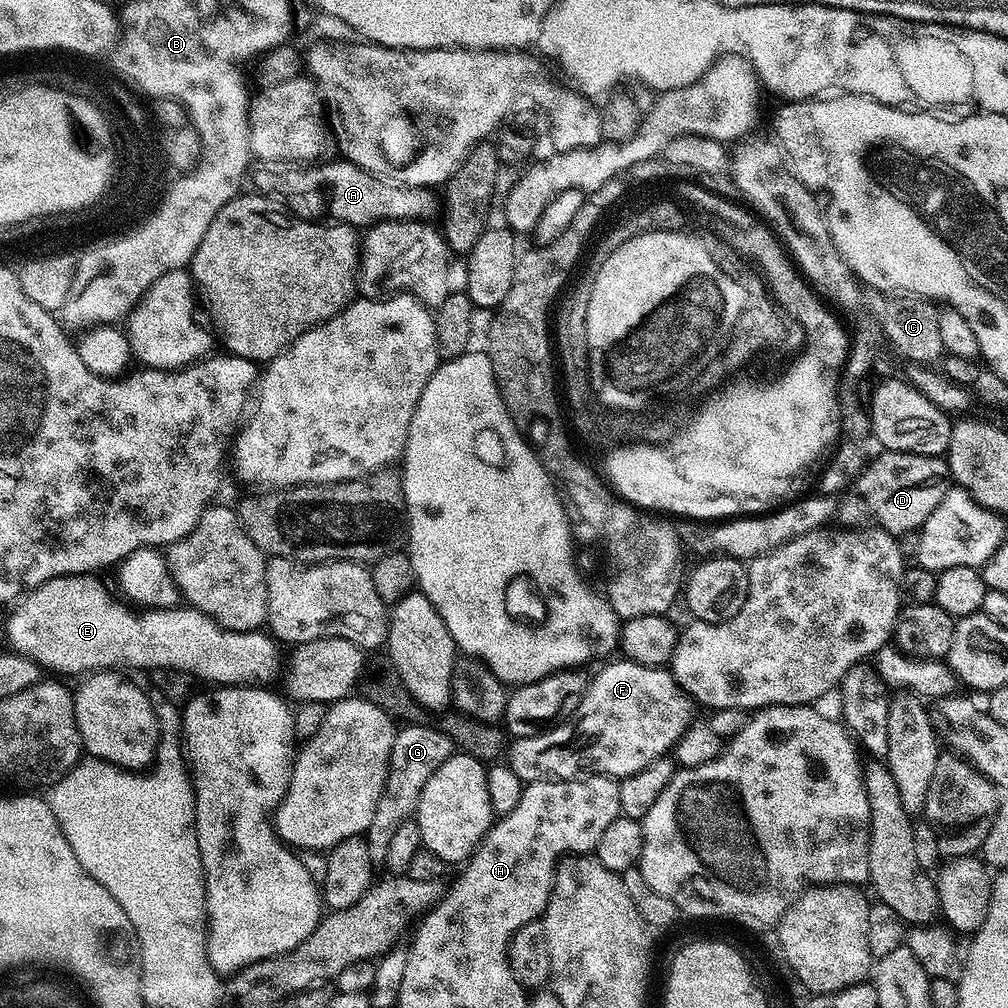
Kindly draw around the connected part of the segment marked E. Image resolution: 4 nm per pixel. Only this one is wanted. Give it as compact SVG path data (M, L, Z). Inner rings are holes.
M92 574L59 576L31 589L8 616L11 651L28 656L41 669L48 671L49 668L64 676L79 677L101 670L128 670L124 668L169 668L182 670L197 681L205 680L208 686L264 686L269 683L267 680L273 678L278 664L278 644L267 631L231 632L221 624L216 624L209 616L203 616L197 608L187 606L139 612L123 599L115 600L108 593L107 586L96 579L100 578Z

